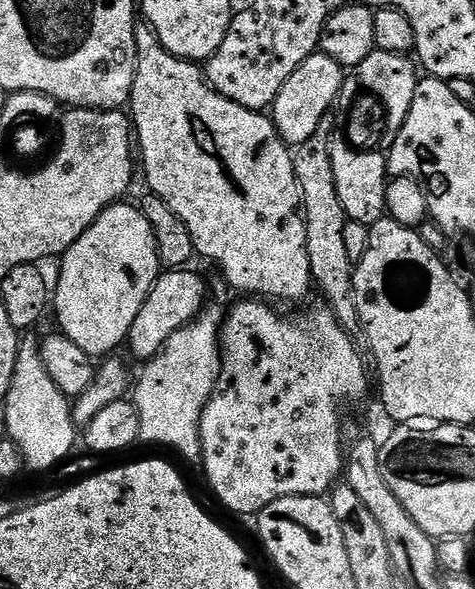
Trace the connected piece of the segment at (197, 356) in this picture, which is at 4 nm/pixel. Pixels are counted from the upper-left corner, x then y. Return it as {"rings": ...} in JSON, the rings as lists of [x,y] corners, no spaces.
{"rings":[[[211,303],[204,304],[194,321],[169,335],[162,351],[142,366],[143,374],[140,377],[138,374],[133,385],[133,400],[141,419],[139,436],[144,442],[168,445],[191,461],[200,460],[201,415],[219,381],[219,334],[224,316],[222,308],[219,310]]]}

